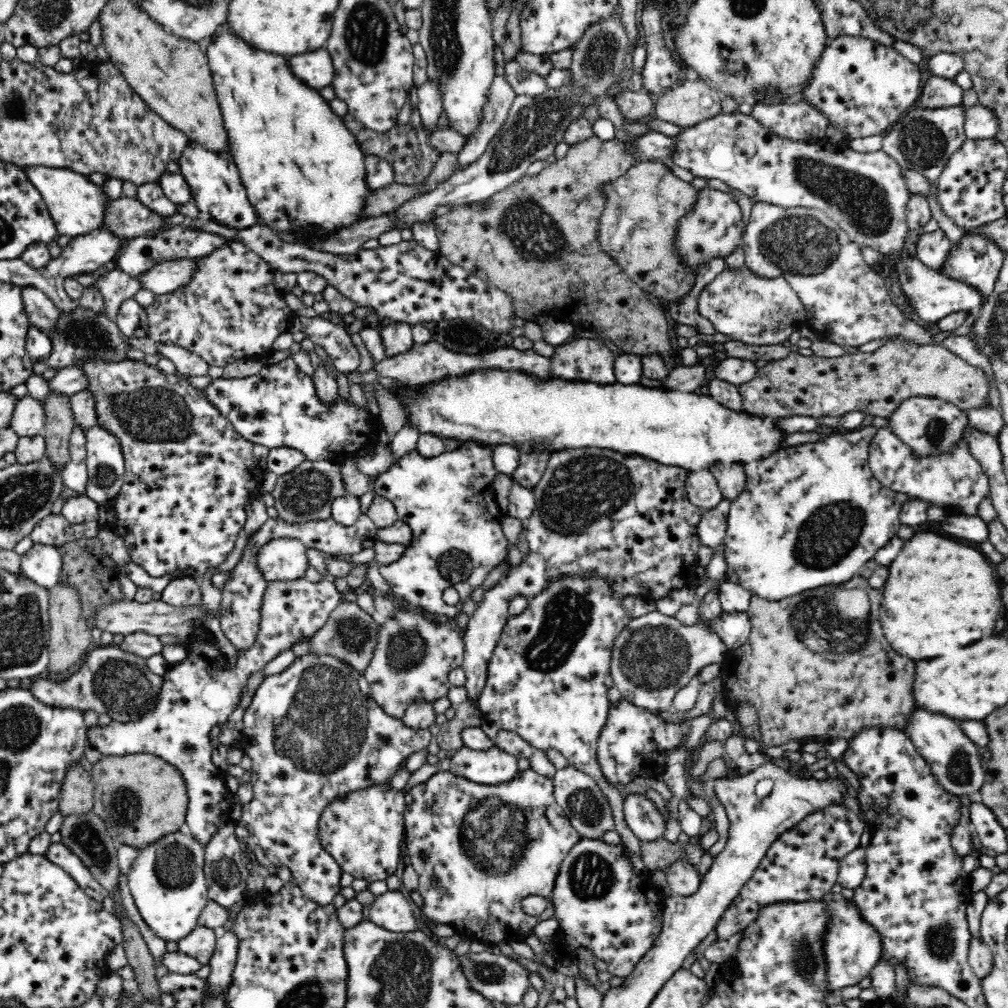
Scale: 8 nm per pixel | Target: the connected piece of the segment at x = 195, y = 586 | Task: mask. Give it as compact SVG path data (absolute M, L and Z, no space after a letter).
M180 576L165 587L161 601L172 606L200 606L202 593L199 580L192 576Z

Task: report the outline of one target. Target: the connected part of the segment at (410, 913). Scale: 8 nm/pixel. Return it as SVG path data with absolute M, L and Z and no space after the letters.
M388 890L375 896L369 905L369 921L389 932L413 932L418 930L412 904L400 891Z

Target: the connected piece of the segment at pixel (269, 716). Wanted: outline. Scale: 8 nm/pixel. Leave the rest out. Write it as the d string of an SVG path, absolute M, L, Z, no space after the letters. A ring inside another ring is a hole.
M310 652L301 657L296 657L286 670L280 672L280 674L267 676L262 684L259 684L252 696L252 702L248 704L248 708L245 710L243 724L244 728L242 728L238 744L240 749L251 758L252 767L249 784L252 785L254 796L248 804L242 803L240 822L249 830L251 835L258 837L259 845L264 849L269 862L272 862L277 868L279 866L288 867L292 875L292 882L295 882L302 889L304 896L317 902L320 906L326 906L326 904L333 902L333 898L342 888L340 886L340 872L342 870L336 860L332 858L332 855L323 849L319 838L317 838L317 824L323 808L326 808L336 796L366 788L368 785L391 783L396 790L404 789L411 775L405 767L406 760L413 752L422 749L427 750L426 747L430 744L430 739L434 737L436 724L433 728L420 731L406 727L402 719L388 716L388 713L383 711L383 708L372 697L370 683L360 671L332 655L316 655Z

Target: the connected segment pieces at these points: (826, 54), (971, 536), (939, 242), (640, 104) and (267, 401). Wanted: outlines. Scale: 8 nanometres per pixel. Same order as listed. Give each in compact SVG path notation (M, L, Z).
M838 36L830 39L828 48L824 48L819 63L814 65L811 77L799 100L795 102L808 103L816 107L828 119L828 123L836 126L844 136L861 139L876 136L886 132L896 124L907 111L918 103L920 95L920 67L912 63L893 47L883 46L874 40L867 40L860 36Z
M949 513L945 522L939 526L942 532L952 534L956 538L964 538L972 542L981 544L988 540L988 524L978 515L964 516Z
M941 229L925 233L921 231L918 237L915 246L917 258L928 268L939 270L952 250L952 243Z
M626 88L619 95L615 95L614 99L622 117L632 122L645 121L655 113L652 96L643 88L639 91L630 91Z
M291 356L275 364L266 364L258 374L252 376L214 379L204 389L204 393L208 401L232 423L244 439L269 449L294 448L302 452L307 460L326 460L340 466L354 456L354 453L364 452L364 447L371 442L378 442L378 422L370 416L368 409L354 405L353 401L344 401L340 395L331 405L322 403L316 395L313 378L302 372L302 367L298 367Z

